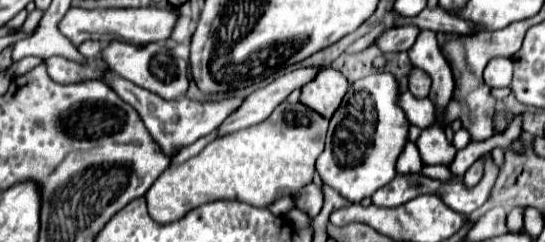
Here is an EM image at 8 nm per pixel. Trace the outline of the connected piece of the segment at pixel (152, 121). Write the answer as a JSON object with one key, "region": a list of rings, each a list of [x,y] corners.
{"region":[[[106,72],[104,74],[104,80],[110,88],[114,88],[114,92],[124,100],[124,102],[130,102],[130,106],[136,108],[136,112],[140,114],[140,118],[144,120],[148,132],[152,134],[152,138],[156,142],[160,142],[160,148],[172,156],[172,152],[176,148],[184,148],[192,142],[196,142],[198,138],[210,134],[212,130],[218,128],[218,124],[222,124],[222,120],[226,120],[226,116],[230,116],[230,112],[234,108],[238,108],[238,104],[242,104],[244,98],[240,96],[226,96],[222,100],[216,100],[216,102],[194,102],[194,100],[188,100],[188,98],[182,98],[182,100],[164,100],[112,72]]]}

